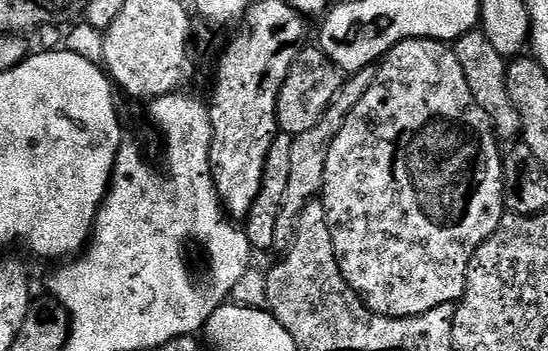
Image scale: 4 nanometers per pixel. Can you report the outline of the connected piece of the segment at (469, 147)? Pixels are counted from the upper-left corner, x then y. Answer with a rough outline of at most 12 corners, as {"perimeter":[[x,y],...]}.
{"perimeter":[[404,40],[330,145],[342,277],[464,295],[504,161],[447,42]]}

